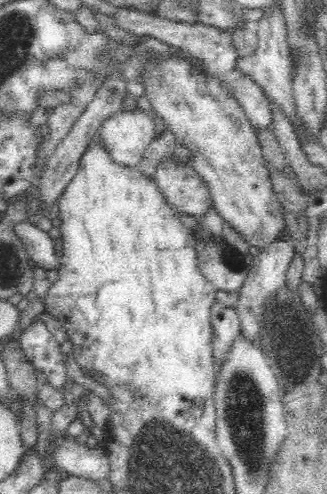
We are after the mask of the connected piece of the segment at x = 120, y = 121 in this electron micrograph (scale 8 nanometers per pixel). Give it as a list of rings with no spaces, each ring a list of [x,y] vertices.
[[[124,104],[99,123],[94,138],[94,146],[105,150],[113,162],[126,167],[134,167],[141,154],[144,153],[145,147],[154,139],[155,125],[153,120],[152,112],[136,106],[128,108]]]

